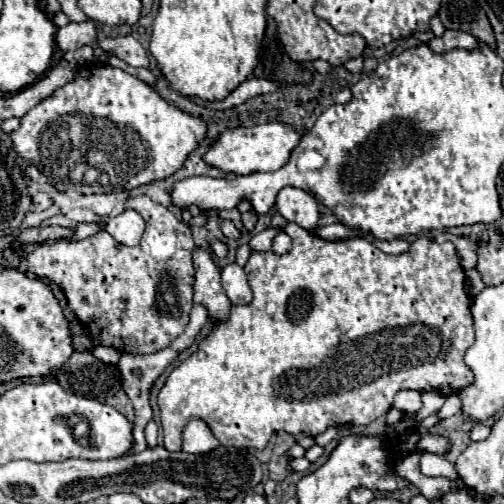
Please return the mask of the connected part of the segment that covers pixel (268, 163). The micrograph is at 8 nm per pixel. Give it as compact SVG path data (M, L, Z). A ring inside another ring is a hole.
M276 121L256 127L238 127L222 133L218 141L210 147L210 151L204 155L204 161L226 173L236 173L236 175L248 175L256 171L276 171L288 163L292 151L300 145L300 141L302 133L288 123Z

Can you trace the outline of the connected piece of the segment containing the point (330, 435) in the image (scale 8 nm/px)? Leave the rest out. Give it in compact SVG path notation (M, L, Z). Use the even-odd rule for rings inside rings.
M346 424L346 425L335 425L334 427L330 427L324 433L322 433L314 438L315 444L319 445L321 447L326 446L336 437L336 435L340 431L340 429L342 429L344 427L349 427L349 426L350 426L349 424Z

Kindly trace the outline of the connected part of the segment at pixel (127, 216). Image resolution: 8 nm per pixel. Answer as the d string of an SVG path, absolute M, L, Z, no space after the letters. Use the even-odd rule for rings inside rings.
M122 211L120 215L108 219L106 229L118 243L134 247L140 243L144 233L144 219L136 211Z

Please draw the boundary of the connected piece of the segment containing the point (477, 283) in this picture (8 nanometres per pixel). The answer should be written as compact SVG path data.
M464 269L464 275L466 275L464 291L466 291L470 297L476 297L476 295L486 287L486 283L482 281L482 275L478 273L478 269Z

